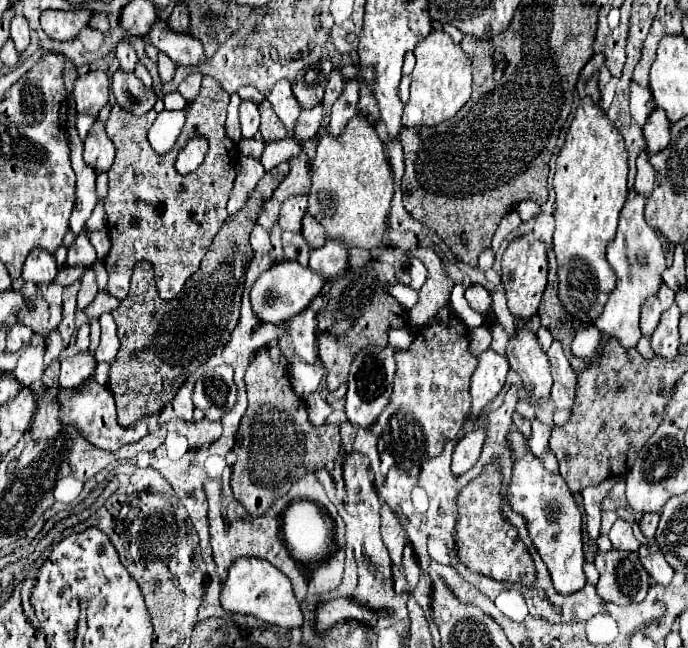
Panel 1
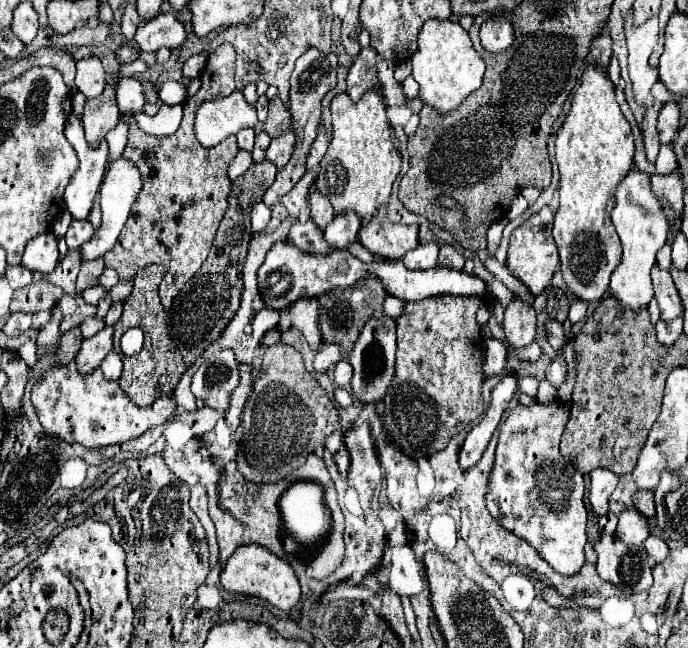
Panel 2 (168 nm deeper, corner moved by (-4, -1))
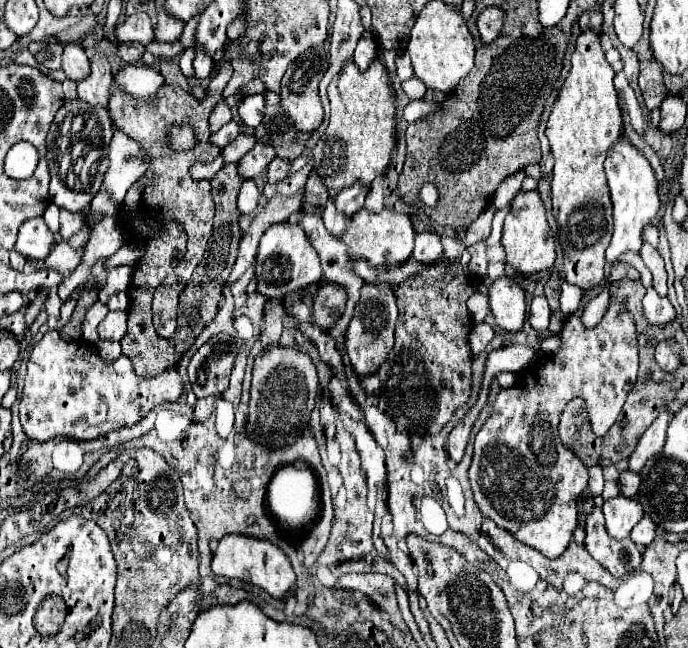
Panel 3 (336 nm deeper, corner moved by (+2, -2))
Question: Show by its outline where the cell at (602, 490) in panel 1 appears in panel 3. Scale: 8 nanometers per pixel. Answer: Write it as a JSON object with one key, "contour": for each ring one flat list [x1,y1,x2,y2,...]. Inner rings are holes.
{"contour":[[592,466,590,468,590,482,588,488,592,494,602,494,604,488,604,478,602,478,602,468,600,466]]}

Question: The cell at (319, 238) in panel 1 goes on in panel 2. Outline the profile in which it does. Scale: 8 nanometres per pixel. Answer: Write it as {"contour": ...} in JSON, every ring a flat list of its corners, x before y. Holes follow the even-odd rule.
{"contour":[[316,191,310,197,310,219,318,225,318,229,326,229,328,223,332,223,332,205,328,205,326,197,320,197,320,193]]}

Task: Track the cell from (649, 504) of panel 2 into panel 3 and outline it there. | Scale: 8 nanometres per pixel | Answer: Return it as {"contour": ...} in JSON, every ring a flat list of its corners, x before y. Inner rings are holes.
{"contour":[[624,470,624,472,620,472,620,478,618,478,620,494,626,496,626,498,636,496,636,492,638,492,638,482,640,482,640,476,634,474,632,470]]}

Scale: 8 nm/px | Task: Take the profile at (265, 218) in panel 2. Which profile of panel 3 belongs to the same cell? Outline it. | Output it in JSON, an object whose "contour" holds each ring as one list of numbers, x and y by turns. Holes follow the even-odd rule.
{"contour":[[254,180,242,182,242,190,240,190,238,200,236,200,236,202,238,202,238,210,240,210,242,214,250,214,250,212,256,208,258,198,260,198,260,190,258,190,258,186,254,184]]}

